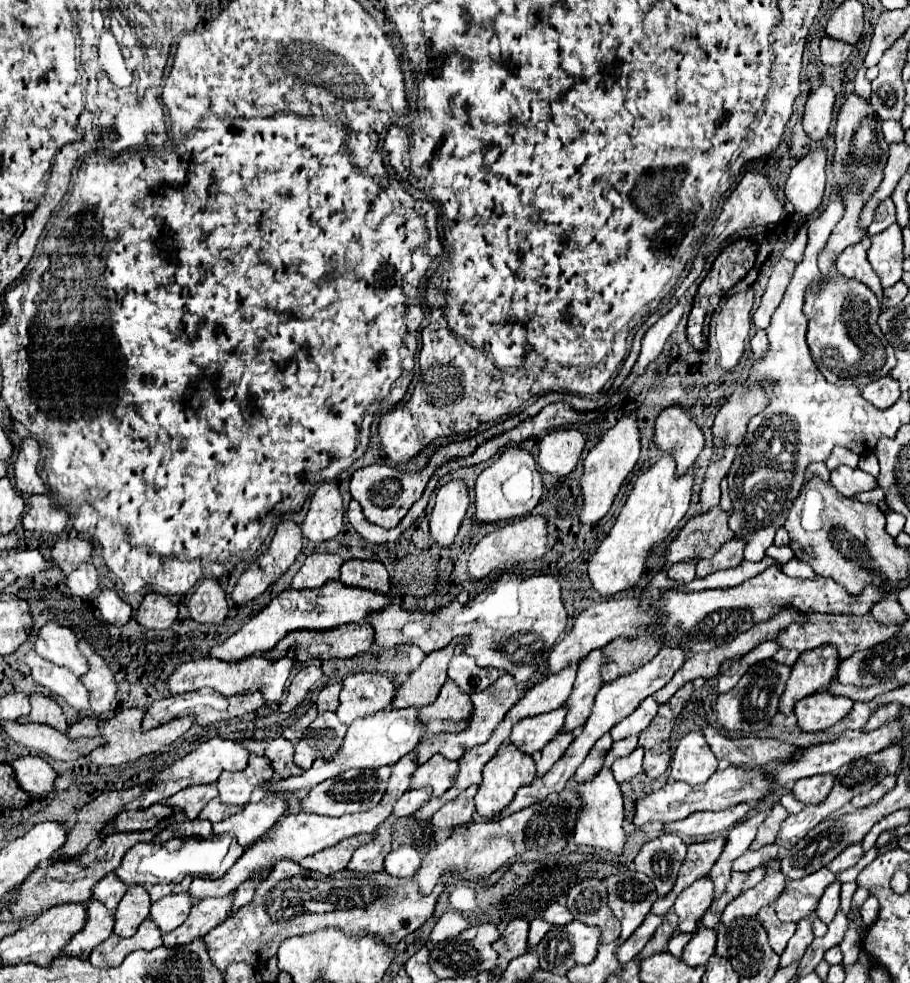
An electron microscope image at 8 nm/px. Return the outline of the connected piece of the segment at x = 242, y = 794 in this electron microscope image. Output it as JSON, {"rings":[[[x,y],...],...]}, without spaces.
{"rings":[[[249,755],[249,763],[243,771],[223,771],[221,777],[215,781],[219,789],[219,799],[231,805],[245,805],[249,795],[259,785],[265,785],[273,779],[273,769],[269,767],[265,757]]]}

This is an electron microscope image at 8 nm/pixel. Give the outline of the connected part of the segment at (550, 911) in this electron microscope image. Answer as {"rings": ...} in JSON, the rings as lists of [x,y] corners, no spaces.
{"rings":[[[555,903],[555,905],[547,907],[543,919],[545,919],[547,923],[551,923],[551,925],[567,925],[569,921],[573,921],[573,915],[567,911],[565,905]]]}

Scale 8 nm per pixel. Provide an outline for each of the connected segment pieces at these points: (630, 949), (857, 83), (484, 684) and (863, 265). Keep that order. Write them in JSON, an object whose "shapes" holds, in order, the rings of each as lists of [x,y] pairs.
{"shapes":[[[[651,913],[645,917],[645,921],[641,923],[641,927],[639,927],[627,941],[623,941],[623,943],[617,947],[615,955],[617,955],[619,963],[627,963],[627,961],[631,961],[633,957],[639,955],[639,951],[643,949],[643,945],[651,939],[651,935],[655,933],[655,929],[659,927],[661,919],[663,919],[663,917],[651,915]]],[[[867,67],[859,69],[859,73],[857,73],[855,81],[853,81],[853,87],[855,87],[855,93],[859,93],[863,99],[869,101],[869,97],[871,97],[871,83],[865,79],[865,71],[867,71]]],[[[459,653],[449,665],[449,677],[463,693],[471,695],[487,689],[499,677],[499,671],[491,667],[477,667],[475,659],[465,653]]],[[[863,239],[863,243],[857,243],[857,247],[849,247],[849,251],[843,251],[843,255],[839,255],[837,267],[839,267],[841,275],[867,283],[867,287],[871,287],[873,293],[877,295],[877,299],[881,301],[881,297],[883,297],[881,281],[867,261],[869,247],[871,247],[869,239]]]]}

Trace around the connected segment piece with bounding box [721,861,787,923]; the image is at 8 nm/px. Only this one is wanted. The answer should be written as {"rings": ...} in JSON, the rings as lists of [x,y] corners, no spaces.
{"rings":[[[779,861],[771,863],[765,871],[765,877],[761,883],[757,883],[755,887],[743,891],[739,897],[735,897],[723,917],[721,917],[721,923],[731,923],[733,919],[737,917],[753,917],[757,915],[757,911],[765,905],[771,905],[785,889],[785,875],[779,871]]]}

